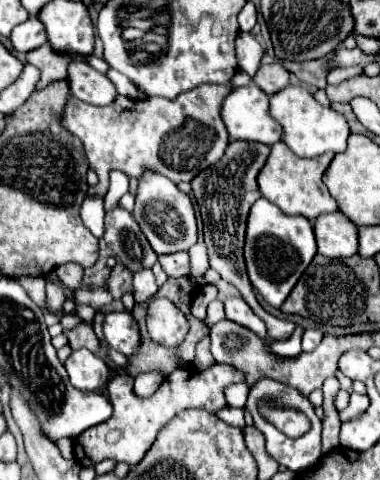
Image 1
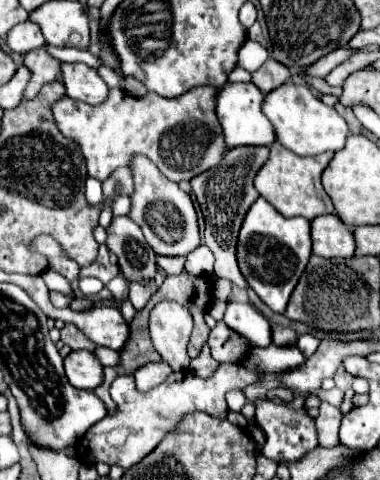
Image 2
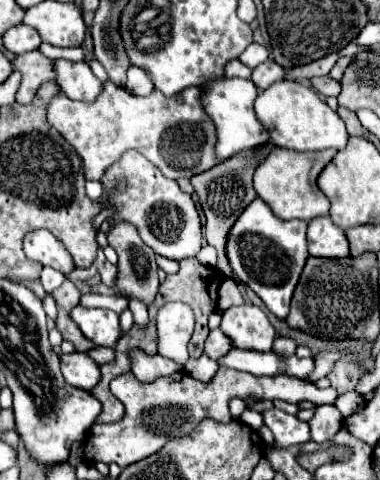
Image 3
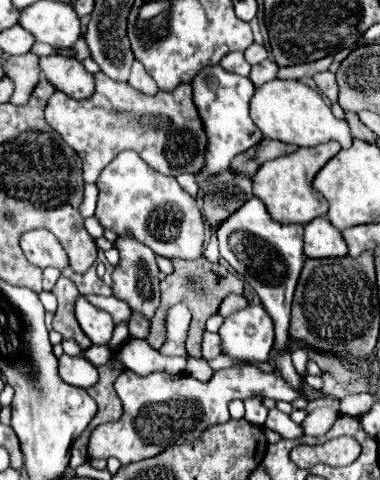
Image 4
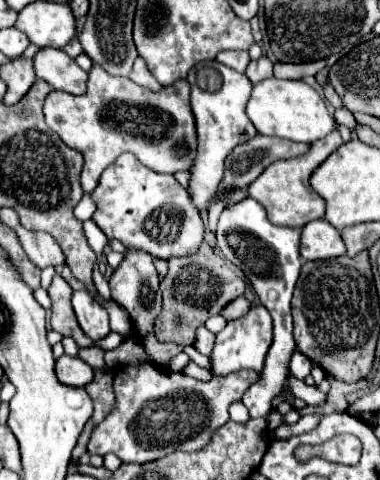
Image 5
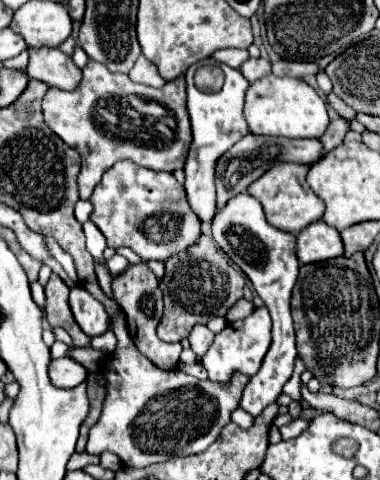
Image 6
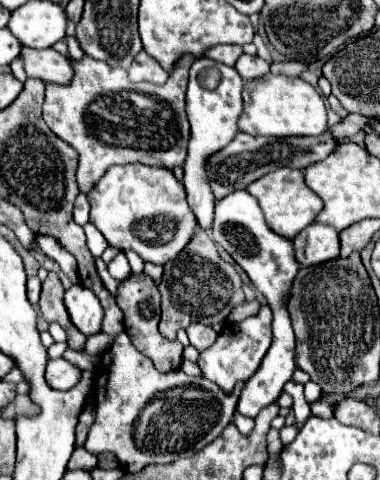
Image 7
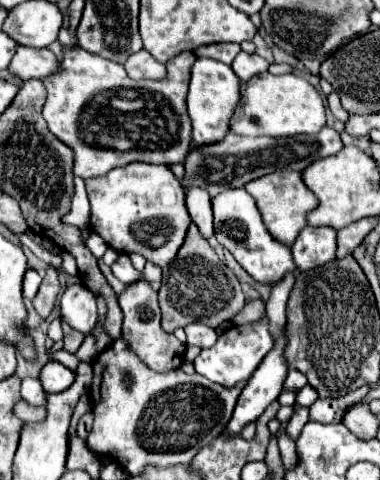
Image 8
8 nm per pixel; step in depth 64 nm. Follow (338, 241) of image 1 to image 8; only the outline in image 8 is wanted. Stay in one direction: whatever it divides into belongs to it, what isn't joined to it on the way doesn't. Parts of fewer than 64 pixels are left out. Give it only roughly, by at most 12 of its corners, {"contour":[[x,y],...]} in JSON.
{"contour":[[306,226],[292,244],[298,270],[336,258],[336,230]]}

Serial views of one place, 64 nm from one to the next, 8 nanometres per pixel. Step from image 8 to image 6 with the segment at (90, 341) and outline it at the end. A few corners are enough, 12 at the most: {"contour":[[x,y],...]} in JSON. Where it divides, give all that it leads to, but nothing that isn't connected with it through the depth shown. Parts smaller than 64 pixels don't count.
{"contour":[[112,330],[104,336],[92,338],[90,346],[104,354],[116,348]]}

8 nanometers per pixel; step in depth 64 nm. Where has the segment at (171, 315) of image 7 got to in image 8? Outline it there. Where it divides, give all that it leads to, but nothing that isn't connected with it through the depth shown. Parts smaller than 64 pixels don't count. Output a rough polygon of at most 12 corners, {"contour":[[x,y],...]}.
{"contour":[[192,224],[160,286],[162,328],[218,328],[244,306]]}

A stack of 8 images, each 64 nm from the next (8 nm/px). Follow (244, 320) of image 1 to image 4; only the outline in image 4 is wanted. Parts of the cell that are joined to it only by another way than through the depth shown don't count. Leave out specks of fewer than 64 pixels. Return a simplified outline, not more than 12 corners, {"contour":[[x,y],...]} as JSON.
{"contour":[[256,302],[226,316],[218,334],[240,362],[264,362],[274,324]]}

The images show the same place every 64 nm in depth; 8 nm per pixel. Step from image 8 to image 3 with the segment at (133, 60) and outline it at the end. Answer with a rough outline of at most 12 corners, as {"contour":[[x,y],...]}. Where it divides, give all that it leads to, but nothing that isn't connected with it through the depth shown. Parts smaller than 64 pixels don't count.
{"contour":[[138,68],[128,70],[126,88],[136,96],[148,96],[152,80]]}

